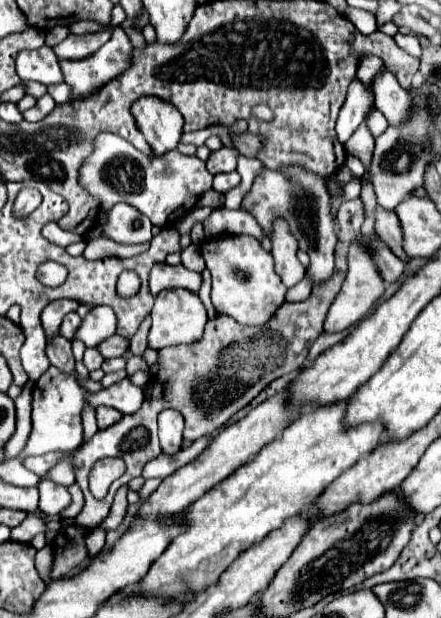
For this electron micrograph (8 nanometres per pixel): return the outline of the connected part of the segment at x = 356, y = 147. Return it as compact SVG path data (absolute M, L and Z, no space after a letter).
M366 118L355 131L355 133L350 137L348 143L344 145L346 151L349 155L356 155L362 159L362 163L366 167L370 167L370 161L372 161L372 151L374 151L375 138L369 131Z

